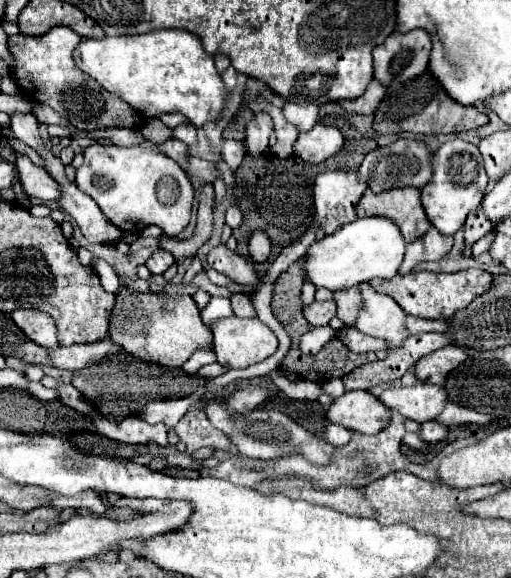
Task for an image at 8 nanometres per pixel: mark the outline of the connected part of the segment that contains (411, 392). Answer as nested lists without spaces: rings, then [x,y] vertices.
[[[413,385],[413,387],[387,387],[379,397],[389,409],[399,411],[417,423],[435,421],[449,403],[449,395],[441,385]]]

